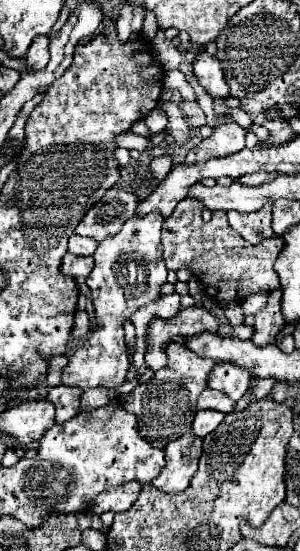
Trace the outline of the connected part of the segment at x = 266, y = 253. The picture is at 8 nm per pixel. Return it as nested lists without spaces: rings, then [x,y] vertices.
[[[186,197],[176,205],[174,213],[168,219],[164,219],[162,249],[168,269],[176,271],[180,267],[190,267],[196,279],[204,285],[206,293],[216,303],[232,299],[242,301],[244,297],[256,291],[272,291],[278,287],[274,261],[284,247],[284,241],[280,237],[264,239],[258,245],[250,245],[240,235],[234,235],[232,227],[226,221],[224,211],[214,211],[208,223],[202,221],[200,213],[202,213],[200,201],[188,201]]]

